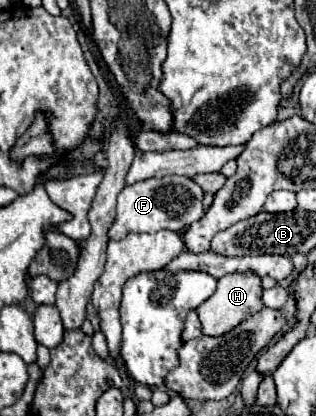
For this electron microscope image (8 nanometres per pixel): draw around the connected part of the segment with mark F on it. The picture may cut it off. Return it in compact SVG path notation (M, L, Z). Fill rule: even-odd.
M167 175L159 179L145 179L133 185L127 185L119 193L117 217L109 229L111 239L123 239L127 233L155 233L161 229L183 231L193 221L199 221L205 215L203 207L203 189L189 177Z

